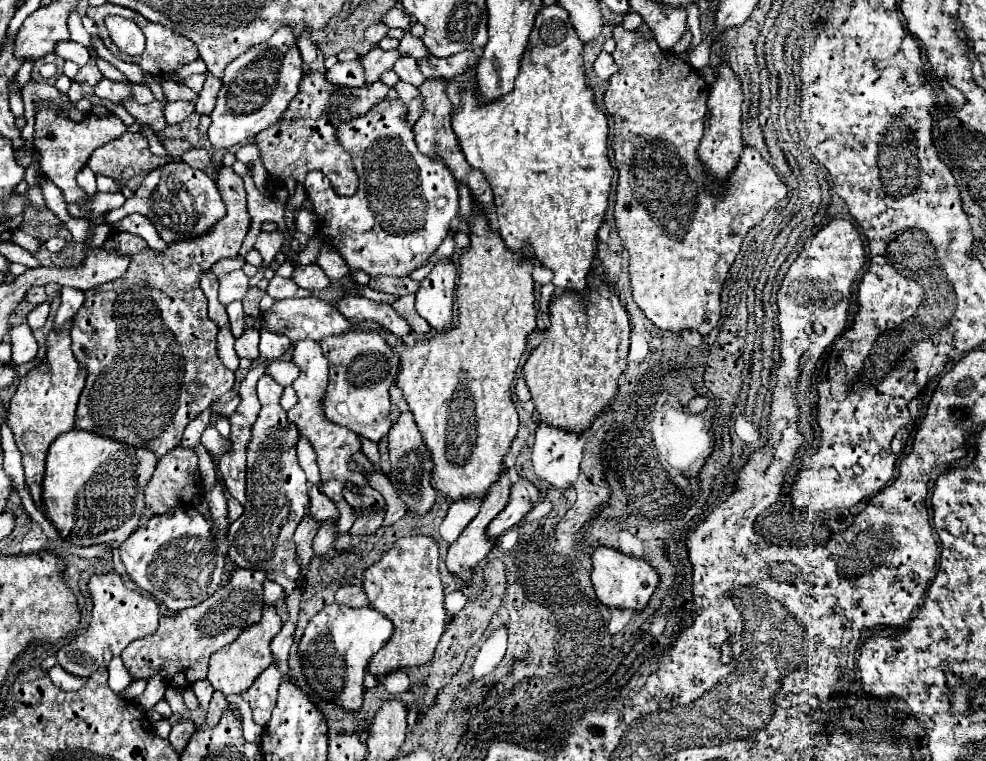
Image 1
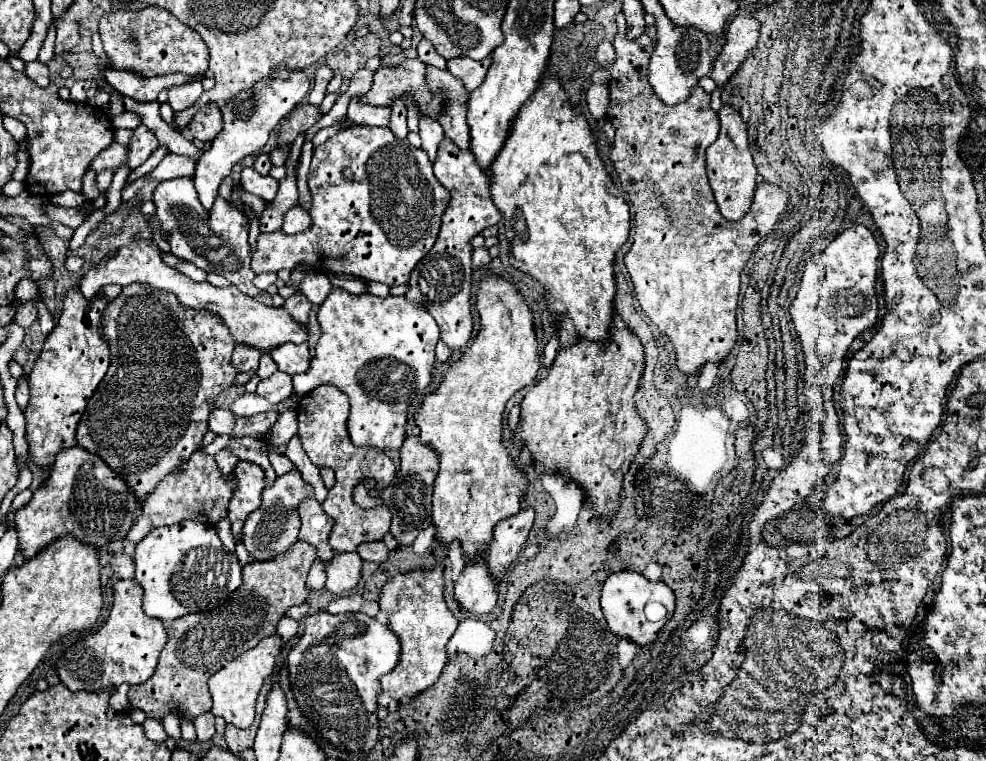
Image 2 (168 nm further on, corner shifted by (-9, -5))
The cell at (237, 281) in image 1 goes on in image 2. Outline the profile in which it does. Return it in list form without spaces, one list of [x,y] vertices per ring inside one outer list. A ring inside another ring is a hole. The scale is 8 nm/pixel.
[[[177,177],[163,181],[153,195],[153,203],[157,207],[155,219],[161,221],[161,231],[169,235],[171,253],[191,261],[203,271],[213,271],[223,275],[229,283],[237,285],[237,289],[249,297],[259,295],[259,289],[253,285],[253,269],[251,269],[251,247],[247,241],[249,221],[247,217],[233,209],[223,197],[217,197],[213,209],[207,213],[197,199],[197,191],[193,187],[193,179]]]

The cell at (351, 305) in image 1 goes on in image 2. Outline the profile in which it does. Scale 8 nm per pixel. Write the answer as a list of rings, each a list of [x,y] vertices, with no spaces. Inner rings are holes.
[[[333,289],[327,301],[317,311],[317,321],[321,325],[321,337],[315,347],[315,357],[307,373],[293,377],[295,393],[306,395],[323,384],[339,387],[351,403],[351,413],[347,419],[347,429],[353,445],[375,447],[375,449],[399,449],[405,441],[405,423],[413,399],[423,397],[427,387],[433,383],[435,367],[435,345],[439,341],[439,327],[429,311],[415,301],[399,297],[373,297],[369,293],[353,295],[343,289]]]

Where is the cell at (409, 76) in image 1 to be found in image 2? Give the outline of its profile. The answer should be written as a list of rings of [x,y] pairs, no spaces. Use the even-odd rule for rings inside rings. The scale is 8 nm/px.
[[[423,119],[419,121],[419,135],[423,141],[423,151],[429,155],[431,161],[435,161],[437,157],[437,147],[443,141],[443,127],[433,119]]]

